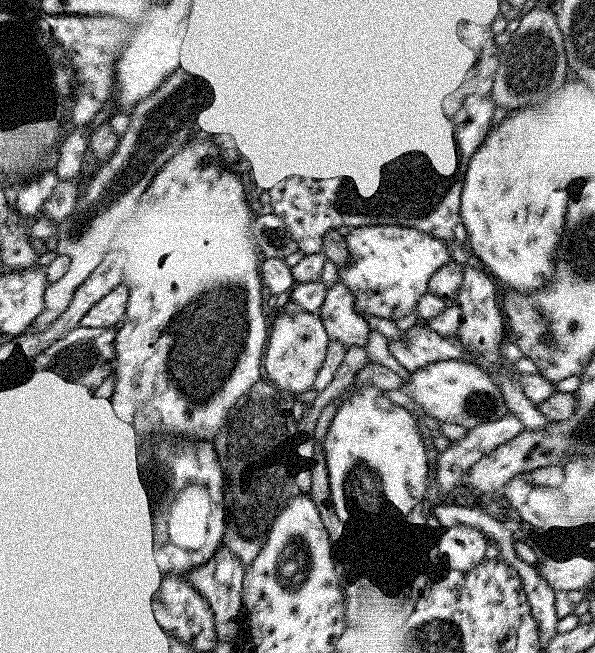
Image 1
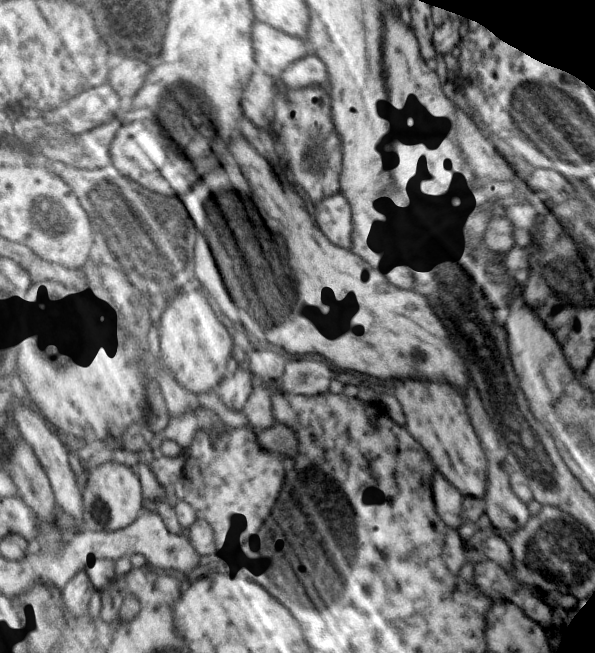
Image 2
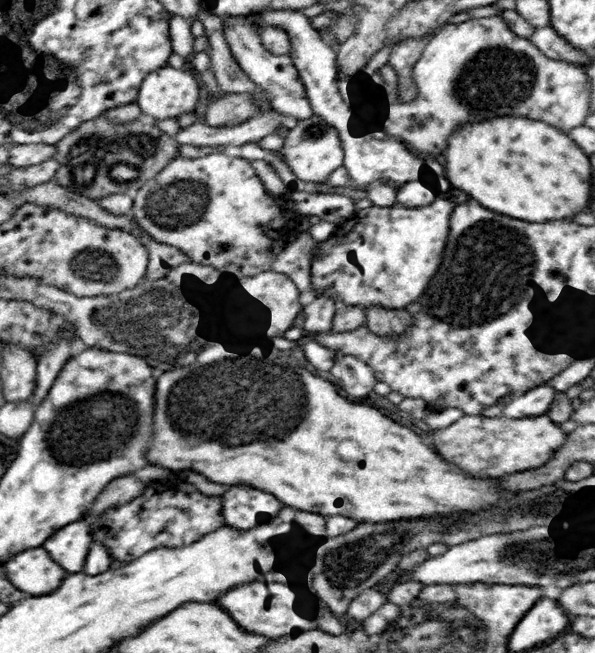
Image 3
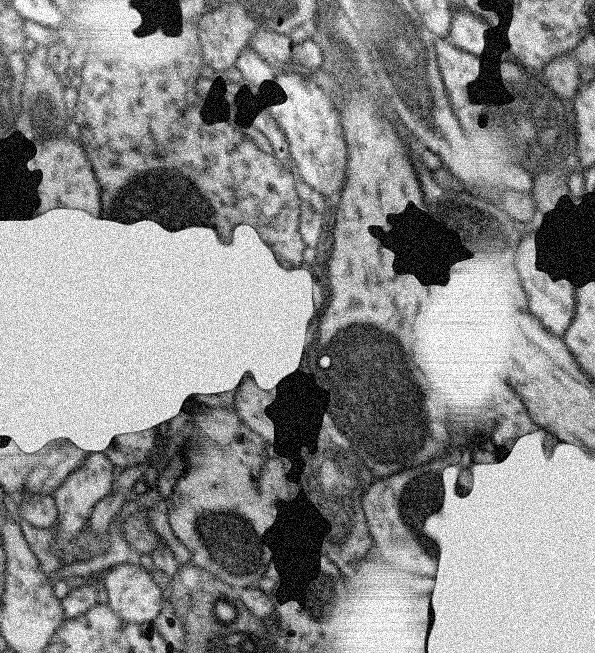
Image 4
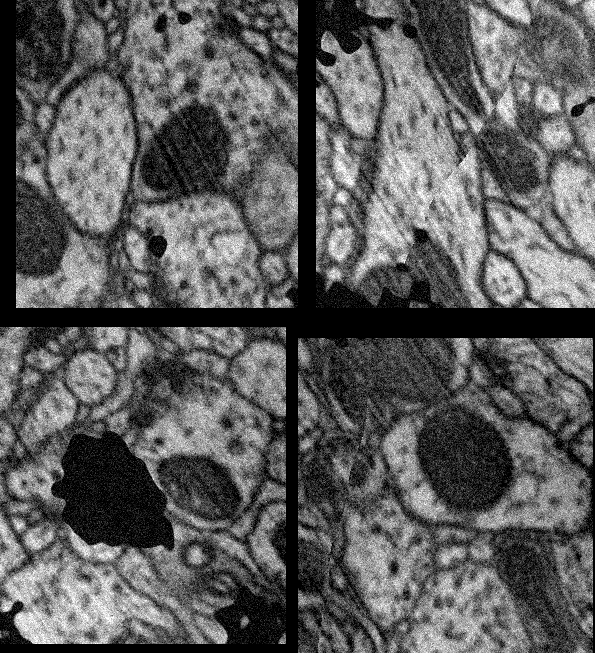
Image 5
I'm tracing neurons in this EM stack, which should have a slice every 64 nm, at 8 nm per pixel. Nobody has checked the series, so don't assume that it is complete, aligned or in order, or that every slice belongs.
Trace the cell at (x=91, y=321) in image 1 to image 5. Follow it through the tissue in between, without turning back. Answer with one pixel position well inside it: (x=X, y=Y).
(x=504, y=286)

